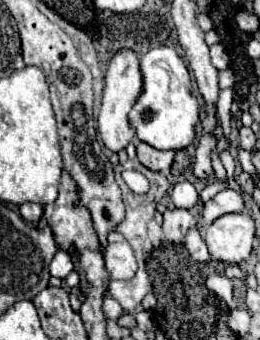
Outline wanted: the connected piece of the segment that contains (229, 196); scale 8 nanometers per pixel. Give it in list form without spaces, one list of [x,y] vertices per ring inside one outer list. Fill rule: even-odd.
[[[224,189],[216,193],[208,203],[204,203],[204,221],[210,225],[218,217],[228,215],[228,213],[240,213],[242,209],[244,209],[242,193],[234,189]]]

